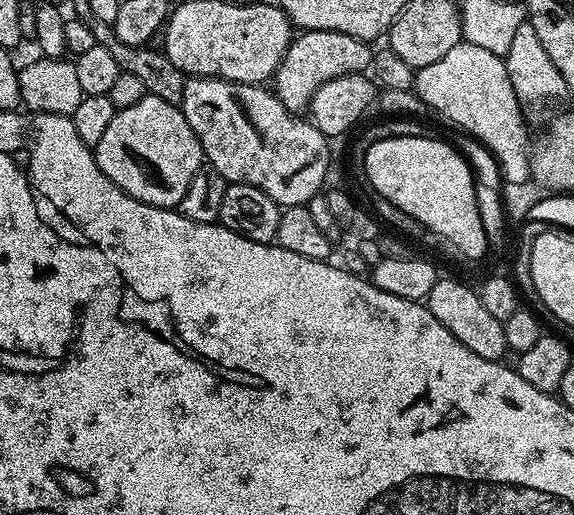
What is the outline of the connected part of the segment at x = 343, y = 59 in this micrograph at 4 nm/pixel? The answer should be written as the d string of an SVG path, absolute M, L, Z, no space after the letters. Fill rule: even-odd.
M331 30L302 31L294 35L289 43L289 49L281 65L275 73L277 88L275 95L287 106L287 110L294 114L301 114L308 109L313 100L315 90L327 82L340 76L355 76L364 73L372 65L375 55L374 49L366 41L355 38L351 34L339 34Z

